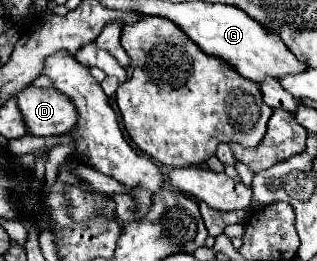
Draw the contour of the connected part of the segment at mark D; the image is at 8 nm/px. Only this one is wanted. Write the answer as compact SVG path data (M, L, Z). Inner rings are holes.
M24 88L18 96L18 108L28 134L56 136L66 134L76 124L76 110L70 100L52 88Z

